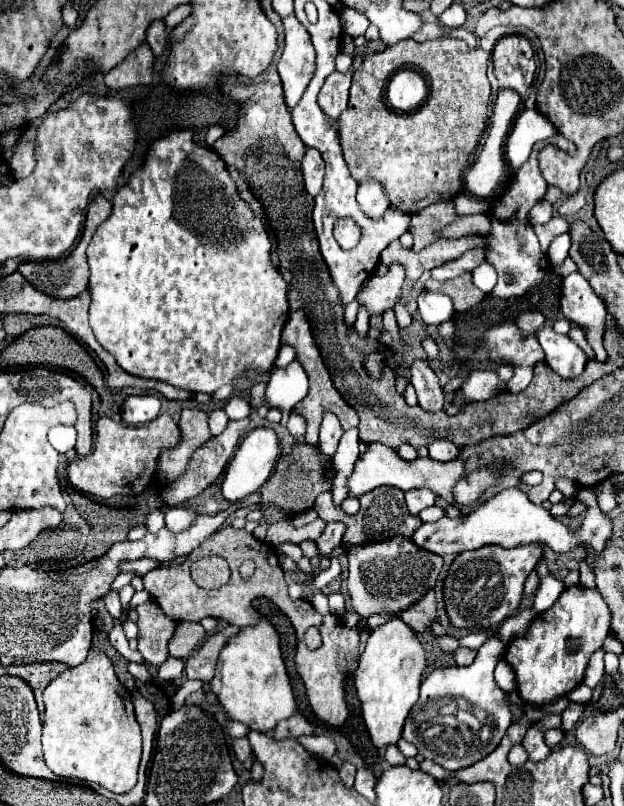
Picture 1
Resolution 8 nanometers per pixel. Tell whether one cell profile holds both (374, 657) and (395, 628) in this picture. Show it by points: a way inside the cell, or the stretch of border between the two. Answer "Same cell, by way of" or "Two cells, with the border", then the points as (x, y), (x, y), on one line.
Same cell, by way of (391, 647)

